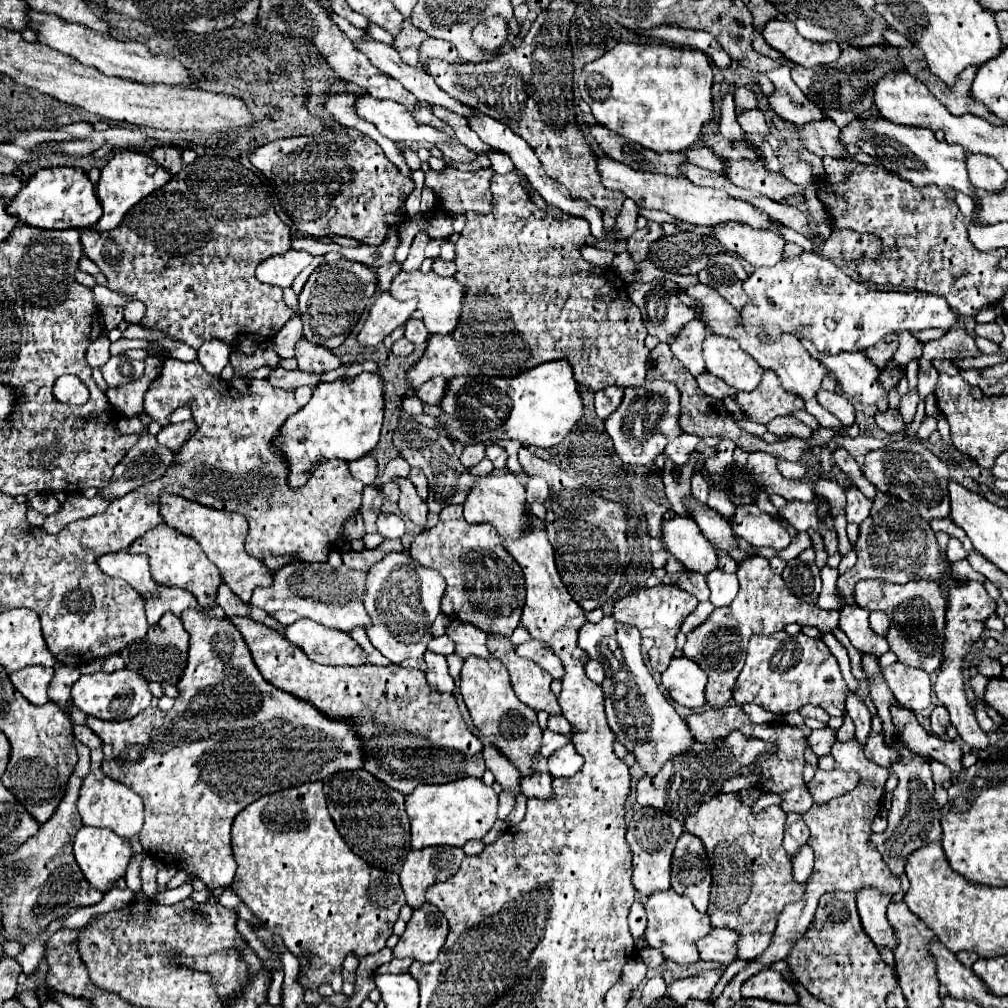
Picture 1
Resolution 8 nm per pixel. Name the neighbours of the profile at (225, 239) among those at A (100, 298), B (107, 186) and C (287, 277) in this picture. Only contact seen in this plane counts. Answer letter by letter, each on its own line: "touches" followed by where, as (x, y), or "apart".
A: touches (117, 292)
B: touches (130, 210)
C: touches (261, 262)

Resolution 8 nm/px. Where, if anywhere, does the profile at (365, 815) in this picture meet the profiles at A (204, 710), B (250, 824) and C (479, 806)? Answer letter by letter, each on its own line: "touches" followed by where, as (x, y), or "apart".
A: touches (342, 771)
B: touches (345, 841)
C: touches (408, 821)

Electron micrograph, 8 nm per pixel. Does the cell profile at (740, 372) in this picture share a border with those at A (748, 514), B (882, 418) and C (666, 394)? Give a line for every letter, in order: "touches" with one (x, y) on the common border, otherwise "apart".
A: apart
B: apart
C: apart

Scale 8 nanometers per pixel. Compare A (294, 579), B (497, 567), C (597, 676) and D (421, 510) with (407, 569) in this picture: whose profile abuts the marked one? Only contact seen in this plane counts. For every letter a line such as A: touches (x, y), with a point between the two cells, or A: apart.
A: touches (363, 602)
B: touches (436, 571)
C: apart
D: apart

